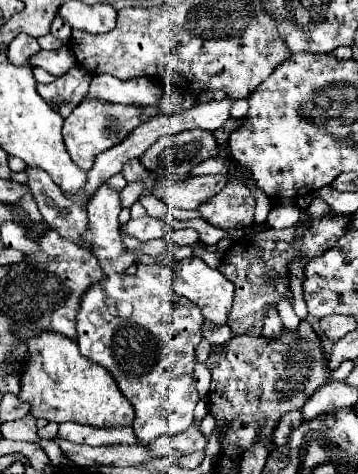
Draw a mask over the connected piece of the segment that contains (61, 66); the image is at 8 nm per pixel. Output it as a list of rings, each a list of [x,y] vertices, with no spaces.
[[[60,47],[56,51],[38,51],[38,55],[34,55],[34,59],[30,59],[32,67],[42,67],[46,69],[50,75],[60,77],[66,71],[70,71],[76,65],[74,53],[70,51],[70,47]]]

